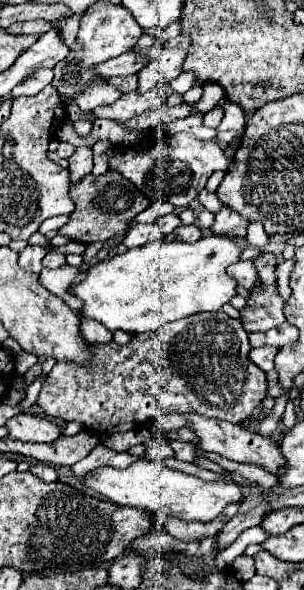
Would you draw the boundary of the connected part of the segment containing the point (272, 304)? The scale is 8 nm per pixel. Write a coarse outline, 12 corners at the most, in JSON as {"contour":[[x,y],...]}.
{"contour":[[277,258],[255,260],[261,286],[247,298],[241,322],[267,332],[285,322],[277,292]]}

